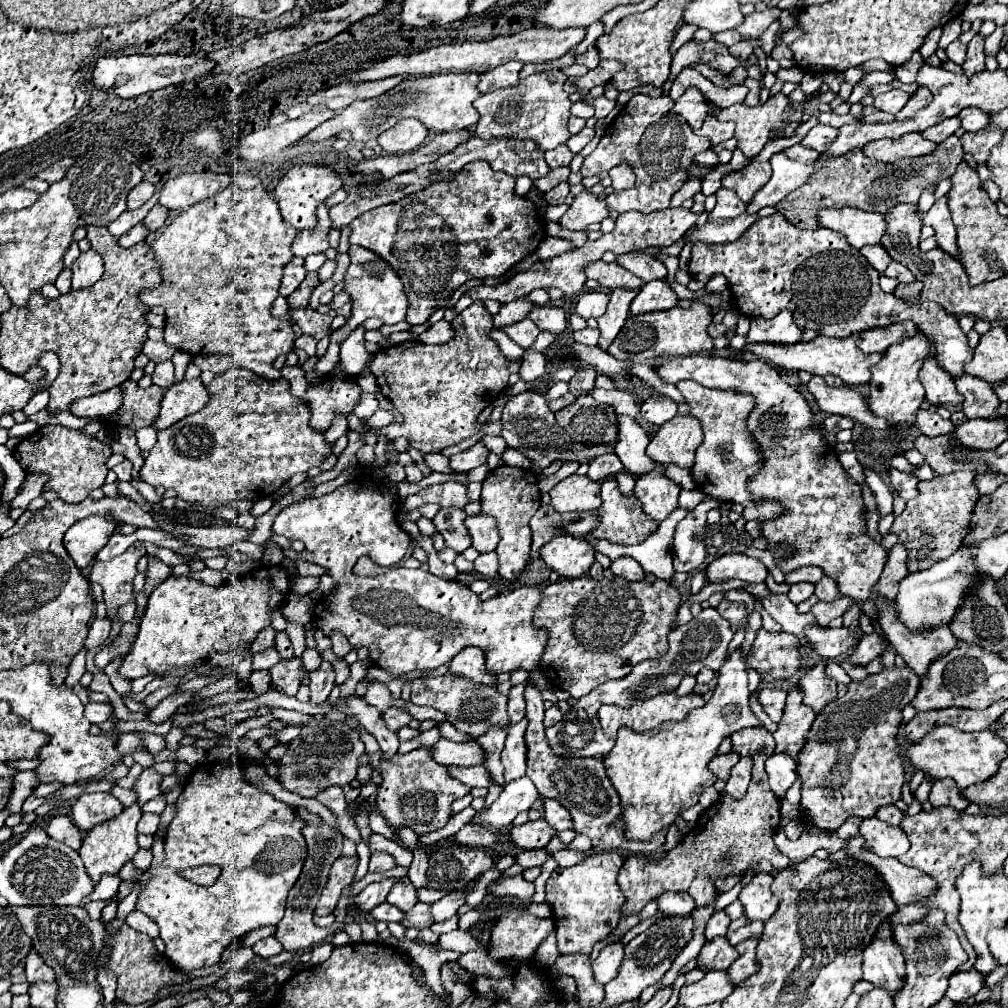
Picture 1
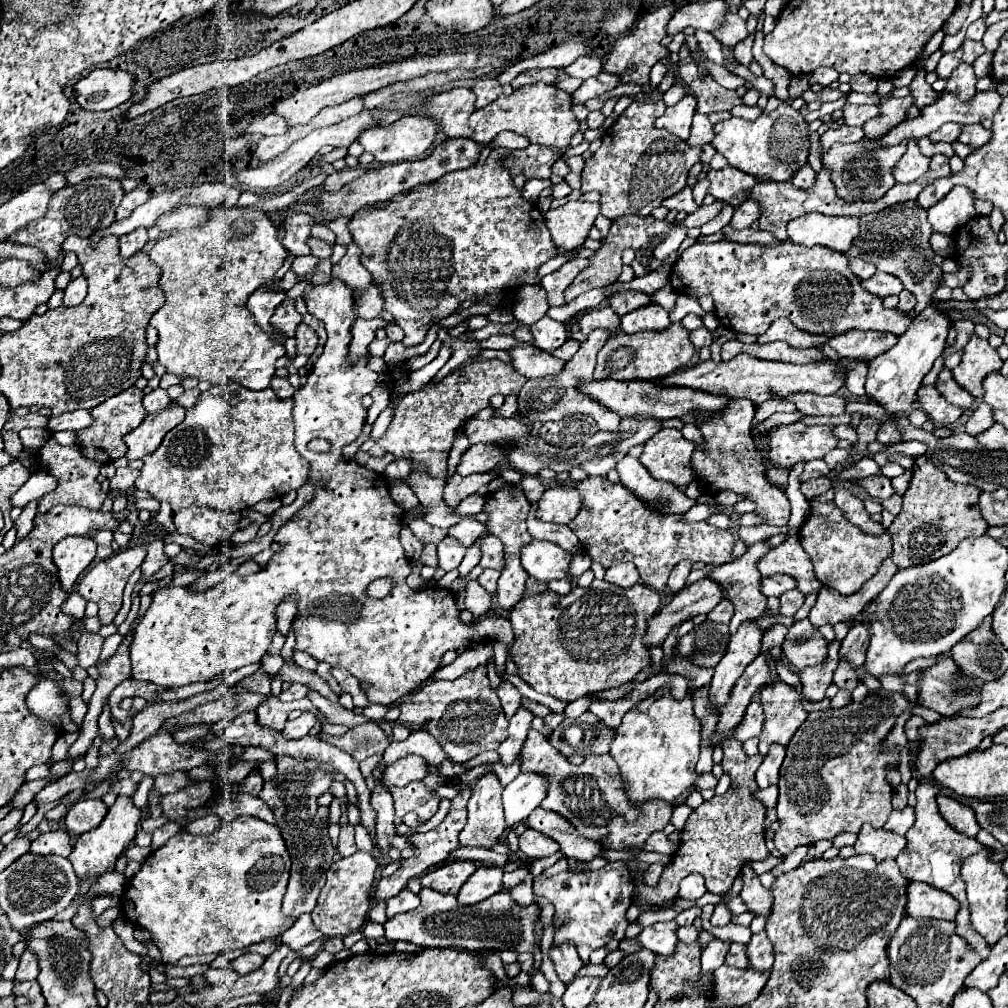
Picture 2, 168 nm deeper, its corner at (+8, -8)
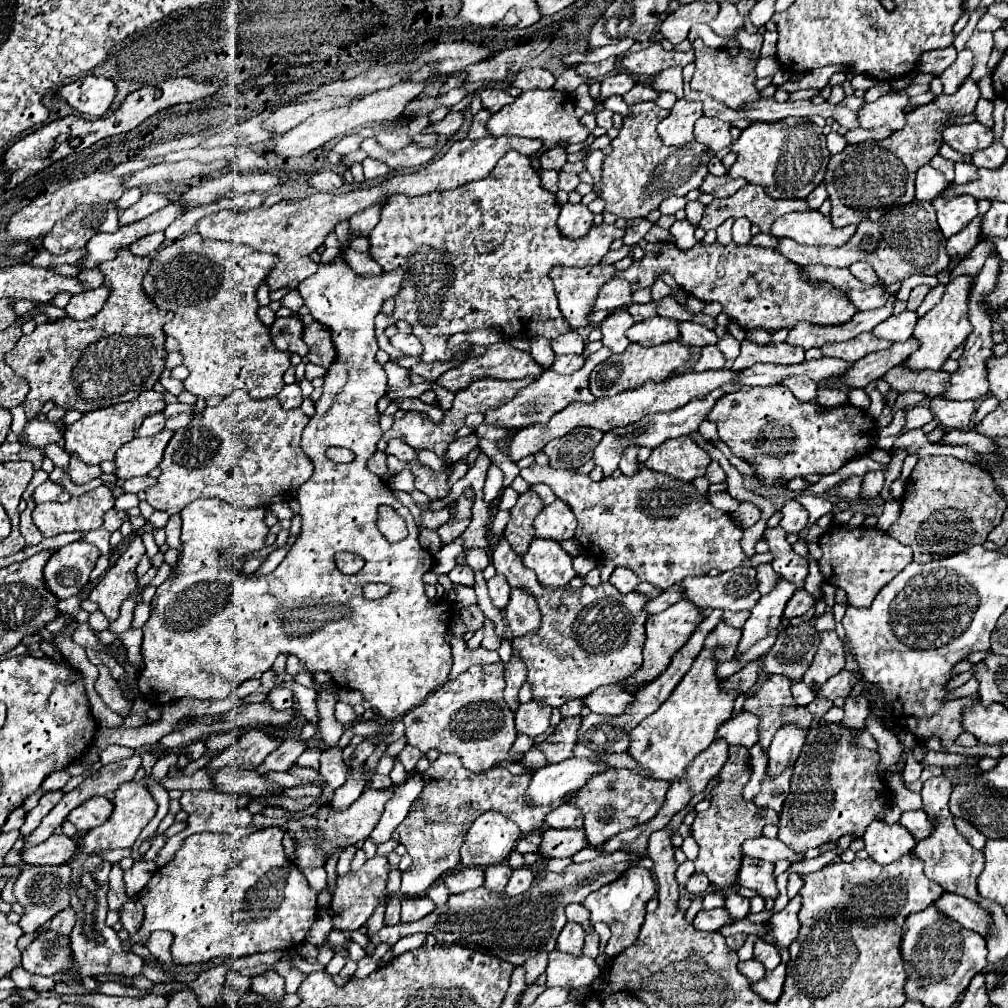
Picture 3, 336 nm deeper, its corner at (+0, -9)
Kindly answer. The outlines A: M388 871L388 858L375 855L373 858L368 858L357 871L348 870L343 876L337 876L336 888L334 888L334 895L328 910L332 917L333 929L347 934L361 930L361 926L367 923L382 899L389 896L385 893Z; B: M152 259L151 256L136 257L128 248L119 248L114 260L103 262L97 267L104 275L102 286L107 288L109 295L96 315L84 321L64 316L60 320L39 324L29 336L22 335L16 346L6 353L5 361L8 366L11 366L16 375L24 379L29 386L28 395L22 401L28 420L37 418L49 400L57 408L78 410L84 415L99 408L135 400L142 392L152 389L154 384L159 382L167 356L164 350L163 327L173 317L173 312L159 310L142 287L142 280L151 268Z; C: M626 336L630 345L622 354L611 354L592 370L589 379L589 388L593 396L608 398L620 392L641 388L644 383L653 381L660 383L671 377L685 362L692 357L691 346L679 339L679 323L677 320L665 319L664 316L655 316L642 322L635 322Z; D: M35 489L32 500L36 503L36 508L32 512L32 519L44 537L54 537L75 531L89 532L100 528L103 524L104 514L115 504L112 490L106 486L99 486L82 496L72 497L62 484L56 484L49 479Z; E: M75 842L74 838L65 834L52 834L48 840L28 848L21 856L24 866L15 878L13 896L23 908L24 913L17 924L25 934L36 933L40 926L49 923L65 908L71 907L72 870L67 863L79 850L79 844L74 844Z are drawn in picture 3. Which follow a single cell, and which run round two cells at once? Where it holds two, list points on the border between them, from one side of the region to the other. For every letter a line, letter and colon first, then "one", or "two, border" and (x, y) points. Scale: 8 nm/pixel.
A: one
B: one
C: two, border (678, 339), (671, 339), (667, 342), (651, 346), (644, 346), (635, 341), (631, 343)
D: two, border (71, 497), (63, 502), (48, 500), (36, 505)
E: two, border (66, 863), (34, 865), (28, 863), (24, 866)

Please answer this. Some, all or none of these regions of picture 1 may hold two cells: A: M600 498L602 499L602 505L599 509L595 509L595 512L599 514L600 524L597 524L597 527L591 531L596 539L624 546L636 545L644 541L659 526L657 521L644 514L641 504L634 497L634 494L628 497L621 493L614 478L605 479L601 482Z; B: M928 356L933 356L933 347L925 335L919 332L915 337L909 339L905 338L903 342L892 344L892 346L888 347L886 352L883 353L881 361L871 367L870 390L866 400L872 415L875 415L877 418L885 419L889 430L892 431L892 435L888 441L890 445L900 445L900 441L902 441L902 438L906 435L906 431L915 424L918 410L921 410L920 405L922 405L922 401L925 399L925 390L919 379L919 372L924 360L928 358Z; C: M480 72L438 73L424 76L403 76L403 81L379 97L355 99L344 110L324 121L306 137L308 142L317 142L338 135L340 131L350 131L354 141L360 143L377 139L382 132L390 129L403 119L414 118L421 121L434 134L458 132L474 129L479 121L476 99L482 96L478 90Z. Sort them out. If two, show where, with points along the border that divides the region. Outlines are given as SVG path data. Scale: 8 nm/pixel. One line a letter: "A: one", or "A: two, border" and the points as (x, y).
A: one
B: one
C: one

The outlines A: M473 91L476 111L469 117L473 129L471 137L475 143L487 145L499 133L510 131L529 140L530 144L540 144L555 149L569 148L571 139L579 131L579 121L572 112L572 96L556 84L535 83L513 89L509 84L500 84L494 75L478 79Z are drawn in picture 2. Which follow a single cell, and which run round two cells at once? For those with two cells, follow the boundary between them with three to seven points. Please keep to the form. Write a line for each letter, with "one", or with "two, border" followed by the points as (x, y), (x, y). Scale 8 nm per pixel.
A: two, border (515, 90), (507, 95), (502, 94), (486, 106), (477, 108)

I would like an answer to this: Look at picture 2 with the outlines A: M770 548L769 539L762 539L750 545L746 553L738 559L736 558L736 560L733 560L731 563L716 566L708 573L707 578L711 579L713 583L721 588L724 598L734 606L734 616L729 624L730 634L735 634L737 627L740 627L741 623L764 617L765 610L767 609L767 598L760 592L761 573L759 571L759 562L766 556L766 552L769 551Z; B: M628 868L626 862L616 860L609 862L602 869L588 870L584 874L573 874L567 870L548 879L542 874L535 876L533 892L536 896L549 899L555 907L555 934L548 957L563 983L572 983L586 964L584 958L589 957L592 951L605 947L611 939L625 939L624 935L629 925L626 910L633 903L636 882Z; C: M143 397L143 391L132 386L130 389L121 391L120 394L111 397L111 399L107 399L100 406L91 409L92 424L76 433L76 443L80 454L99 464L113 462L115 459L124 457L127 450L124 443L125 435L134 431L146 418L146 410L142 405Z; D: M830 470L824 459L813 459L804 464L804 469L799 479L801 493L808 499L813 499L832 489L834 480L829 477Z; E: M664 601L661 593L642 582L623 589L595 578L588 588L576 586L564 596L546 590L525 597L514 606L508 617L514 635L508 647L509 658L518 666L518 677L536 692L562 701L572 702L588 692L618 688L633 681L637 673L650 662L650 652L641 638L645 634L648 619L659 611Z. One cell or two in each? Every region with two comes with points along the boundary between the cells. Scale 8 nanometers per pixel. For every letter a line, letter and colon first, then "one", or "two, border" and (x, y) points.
A: one
B: two, border (553, 945), (571, 941), (577, 953), (584, 957)
C: one
D: two, border (828, 476), (813, 477), (801, 483)
E: one

